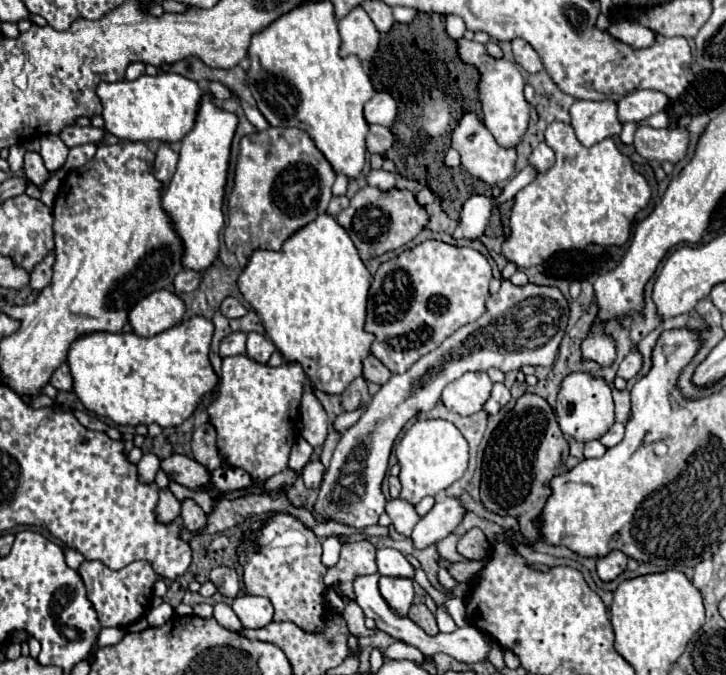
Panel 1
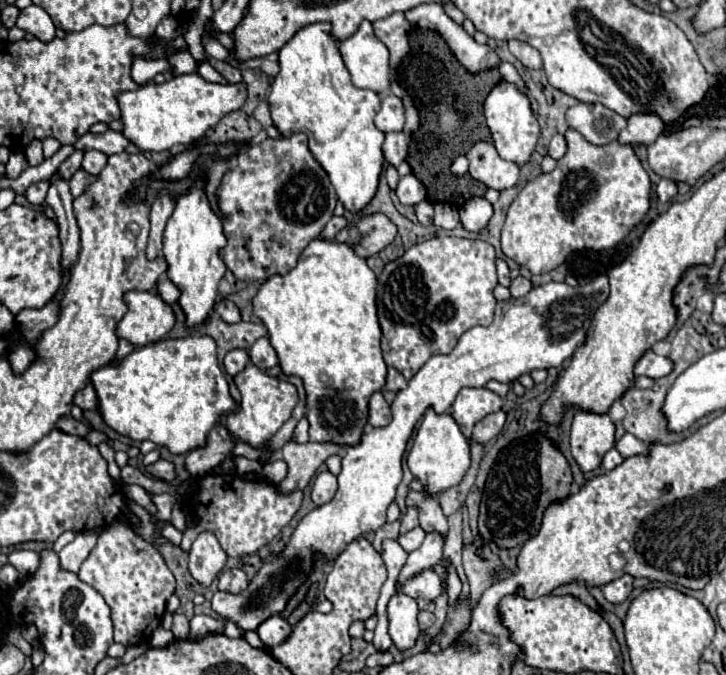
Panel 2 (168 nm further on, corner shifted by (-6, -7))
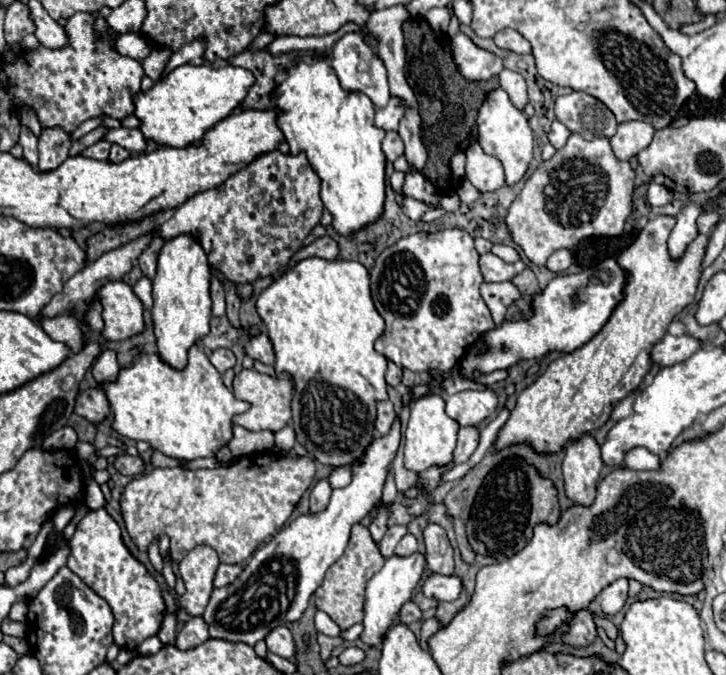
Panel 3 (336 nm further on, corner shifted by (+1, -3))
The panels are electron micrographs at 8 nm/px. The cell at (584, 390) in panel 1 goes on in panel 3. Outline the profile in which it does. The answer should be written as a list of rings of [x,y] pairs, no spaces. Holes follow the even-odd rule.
[[[583,434],[565,448],[563,478],[565,492],[571,502],[591,504],[595,500],[595,488],[601,472],[601,450],[591,434]]]

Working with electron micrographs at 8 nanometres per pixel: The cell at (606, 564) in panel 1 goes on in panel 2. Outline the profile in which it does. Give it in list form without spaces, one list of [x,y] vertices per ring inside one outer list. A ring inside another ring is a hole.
[[[624,574],[624,576],[620,576],[618,580],[606,584],[606,586],[602,588],[602,592],[604,592],[604,596],[606,596],[608,602],[612,602],[612,604],[622,604],[622,602],[632,594],[632,582],[634,582],[634,578],[632,578],[630,574]]]

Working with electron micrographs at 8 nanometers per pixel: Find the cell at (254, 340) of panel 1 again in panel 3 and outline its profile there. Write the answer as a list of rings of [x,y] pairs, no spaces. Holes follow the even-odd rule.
[[[259,334],[259,336],[251,336],[245,342],[245,354],[253,360],[259,360],[263,364],[273,364],[275,362],[275,354],[273,354],[273,346],[267,334]]]

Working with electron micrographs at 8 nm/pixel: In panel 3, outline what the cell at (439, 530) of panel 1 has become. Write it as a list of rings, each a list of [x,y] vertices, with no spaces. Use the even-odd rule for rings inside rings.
[[[413,552],[409,556],[393,554],[391,558],[385,560],[385,566],[369,580],[369,584],[367,584],[367,598],[365,598],[365,618],[363,618],[365,630],[361,634],[361,640],[365,644],[375,646],[375,644],[381,642],[383,634],[391,626],[393,616],[401,610],[401,606],[405,602],[409,602],[415,586],[421,580],[421,574],[423,574],[425,566],[427,566],[427,560],[425,560],[425,554],[421,554],[421,552]]]

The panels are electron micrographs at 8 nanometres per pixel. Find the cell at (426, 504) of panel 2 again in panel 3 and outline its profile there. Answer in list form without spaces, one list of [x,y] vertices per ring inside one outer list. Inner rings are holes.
[[[427,524],[423,530],[427,546],[427,568],[429,572],[453,576],[453,548],[447,540],[445,530],[439,524]]]

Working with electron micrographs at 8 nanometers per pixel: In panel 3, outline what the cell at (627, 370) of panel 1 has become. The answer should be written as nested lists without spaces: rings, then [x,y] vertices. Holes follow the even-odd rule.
[[[665,334],[653,348],[651,348],[651,360],[659,366],[659,368],[665,368],[665,366],[671,366],[671,364],[677,364],[679,360],[685,360],[687,356],[691,356],[691,352],[699,350],[699,342],[695,338],[689,338],[689,336],[671,336],[671,334]]]

